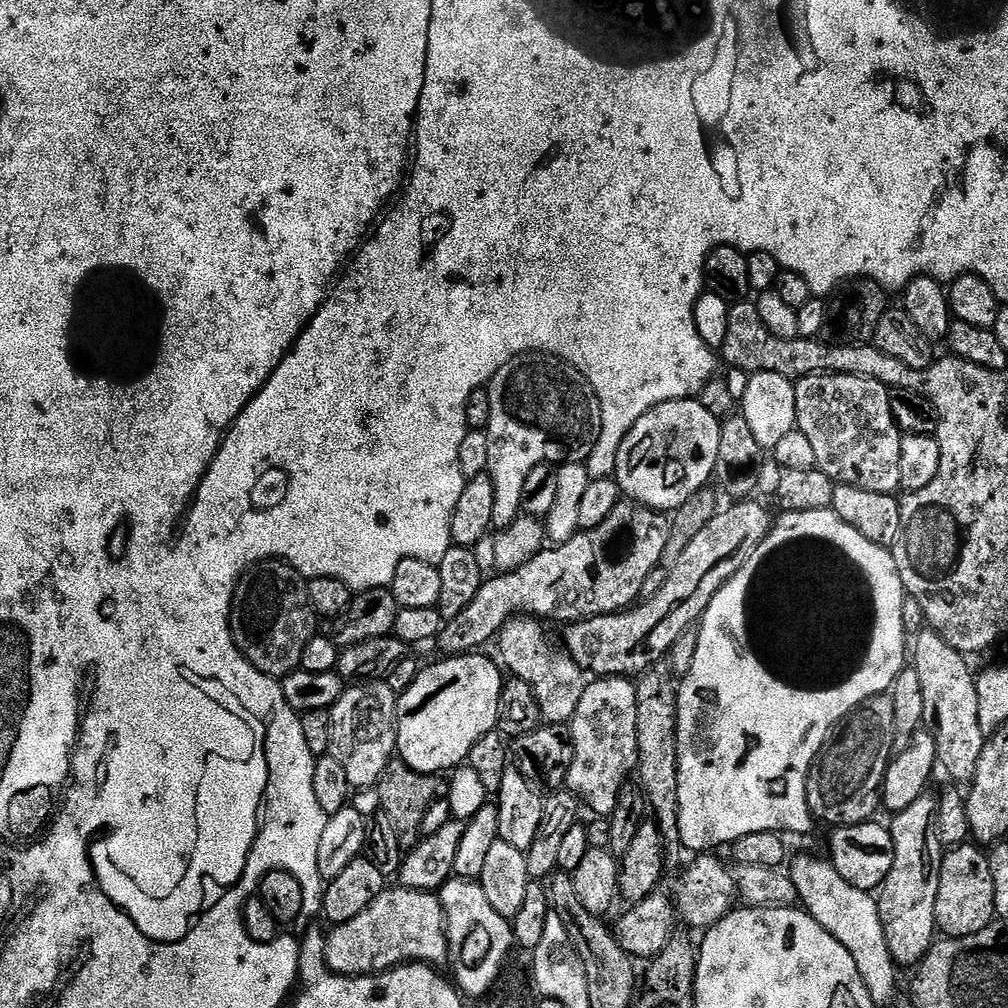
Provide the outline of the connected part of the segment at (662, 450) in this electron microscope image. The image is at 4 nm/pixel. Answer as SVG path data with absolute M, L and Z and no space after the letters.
M696 398L662 402L638 418L618 450L614 469L614 478L627 499L668 514L713 479L721 421L700 402Z

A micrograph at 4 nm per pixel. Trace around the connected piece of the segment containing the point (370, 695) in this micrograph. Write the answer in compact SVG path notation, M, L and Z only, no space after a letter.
M368 680L364 684L345 687L333 706L334 718L328 755L344 767L353 789L376 788L386 766L397 755L396 705L398 694L384 680Z

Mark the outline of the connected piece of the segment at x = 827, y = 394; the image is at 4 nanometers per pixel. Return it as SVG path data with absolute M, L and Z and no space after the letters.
M823 372L795 381L796 427L814 449L816 465L837 484L874 490L874 494L900 492L902 435L890 410L890 390L865 376Z

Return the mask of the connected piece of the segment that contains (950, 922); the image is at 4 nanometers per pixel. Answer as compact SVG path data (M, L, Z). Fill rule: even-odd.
M967 843L950 848L945 853L942 870L939 872L935 920L937 929L947 939L969 937L985 929L996 918L994 880L990 873L988 855L979 845Z

